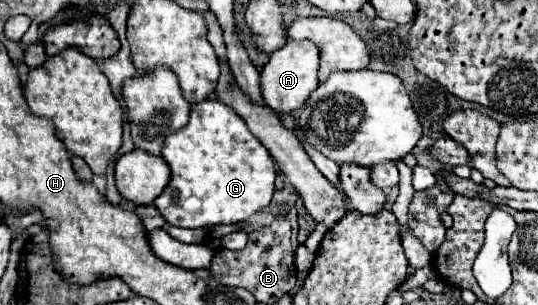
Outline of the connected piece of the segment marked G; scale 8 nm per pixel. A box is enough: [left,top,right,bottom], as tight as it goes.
[152,100,276,228]

